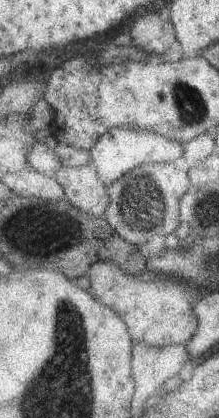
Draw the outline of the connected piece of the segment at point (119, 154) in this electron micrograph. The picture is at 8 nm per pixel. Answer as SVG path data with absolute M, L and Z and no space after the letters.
M116 129L107 132L99 138L94 148L88 154L86 165L97 170L102 184L108 188L117 180L120 180L128 172L146 164L177 164L183 156L183 146L180 143L167 139L164 135L158 135L152 131L140 131L138 129Z

